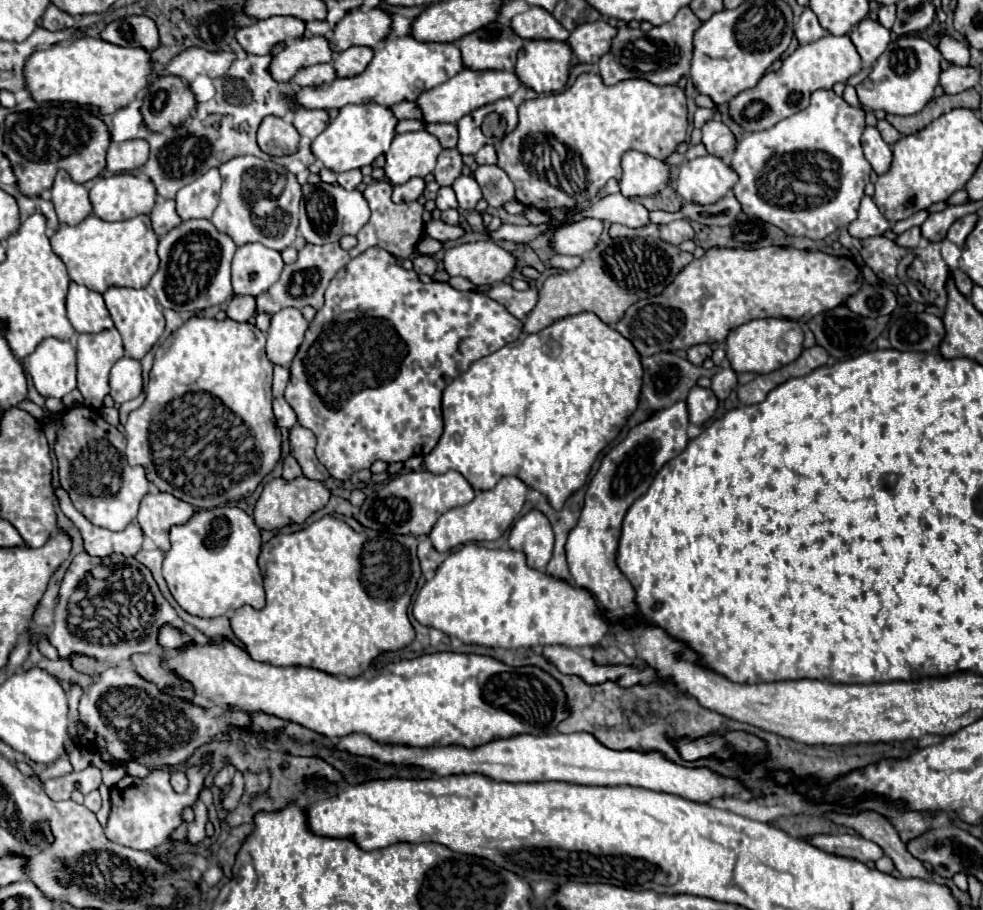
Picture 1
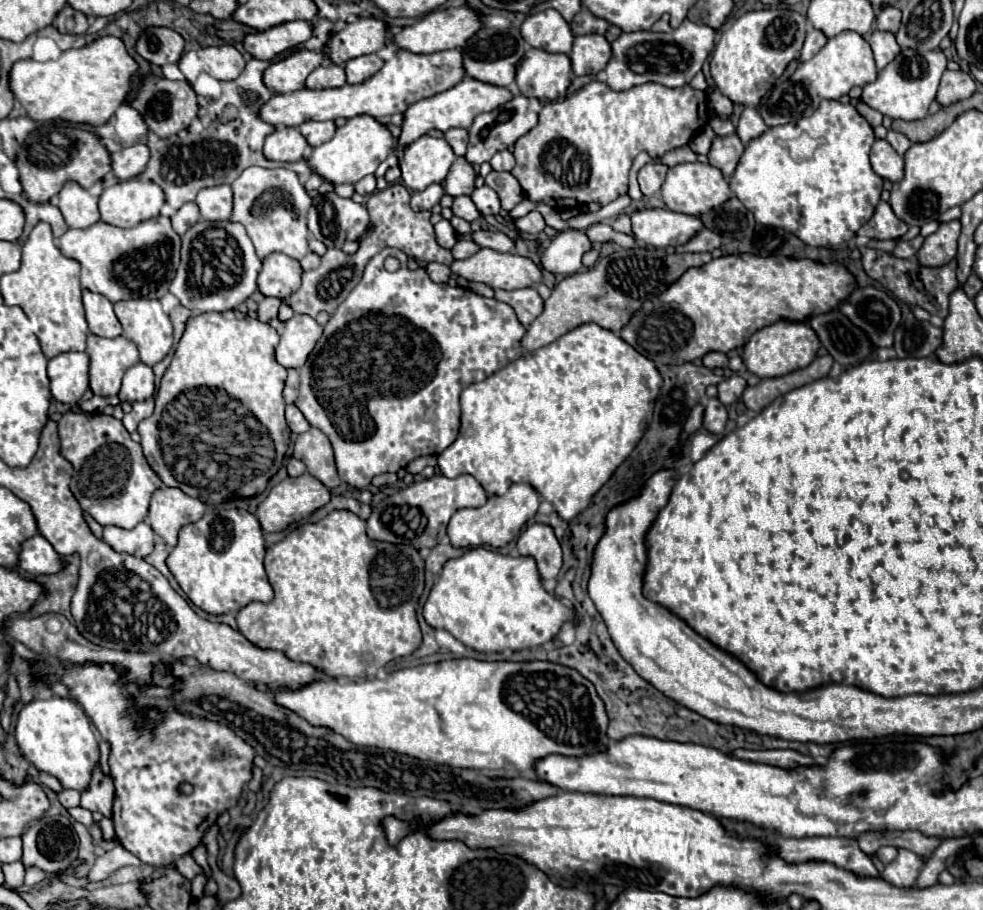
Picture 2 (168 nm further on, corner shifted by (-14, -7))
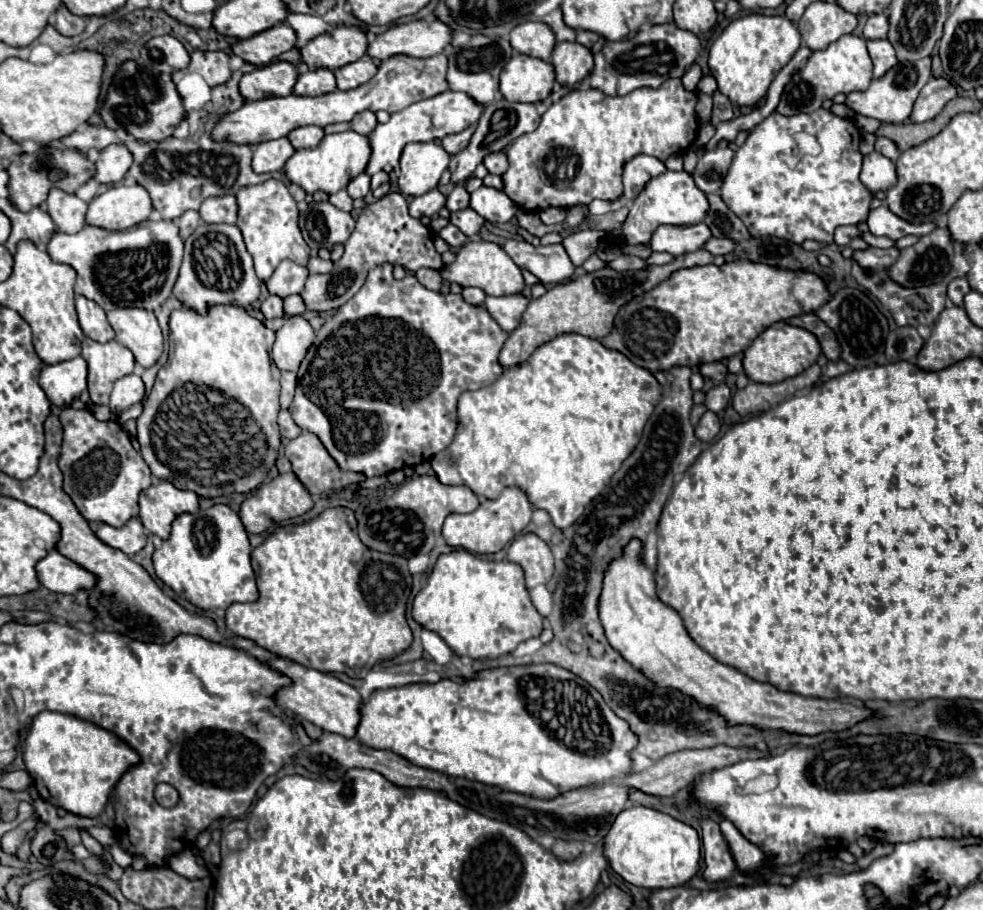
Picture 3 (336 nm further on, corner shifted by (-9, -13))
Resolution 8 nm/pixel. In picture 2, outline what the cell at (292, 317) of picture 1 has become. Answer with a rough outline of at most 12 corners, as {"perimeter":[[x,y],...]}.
{"perimeter":[[306,315],[286,321],[276,347],[282,367],[300,369],[322,327]]}

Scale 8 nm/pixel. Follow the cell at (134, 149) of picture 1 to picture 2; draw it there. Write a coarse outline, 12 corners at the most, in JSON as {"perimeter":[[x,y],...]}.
{"perimeter":[[144,143],[110,155],[118,179],[138,177],[150,159]]}

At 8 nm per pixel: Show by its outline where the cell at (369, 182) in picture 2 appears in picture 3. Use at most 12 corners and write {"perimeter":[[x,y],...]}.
{"perimeter":[[367,173],[347,185],[351,199],[361,199],[371,191]]}

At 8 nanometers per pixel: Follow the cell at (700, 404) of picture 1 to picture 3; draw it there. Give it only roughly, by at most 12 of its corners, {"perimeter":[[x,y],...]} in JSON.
{"perimeter":[[705,411],[695,435],[701,441],[713,441],[719,433],[719,419]]}

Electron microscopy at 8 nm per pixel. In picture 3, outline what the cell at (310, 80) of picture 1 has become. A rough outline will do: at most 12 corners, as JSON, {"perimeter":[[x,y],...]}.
{"perimeter":[[329,69],[299,75],[295,95],[325,95],[335,91]]}

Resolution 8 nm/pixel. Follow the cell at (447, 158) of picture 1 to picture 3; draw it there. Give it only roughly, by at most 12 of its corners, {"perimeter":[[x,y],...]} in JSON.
{"perimeter":[[463,183],[447,195],[449,211],[469,207],[469,193]]}

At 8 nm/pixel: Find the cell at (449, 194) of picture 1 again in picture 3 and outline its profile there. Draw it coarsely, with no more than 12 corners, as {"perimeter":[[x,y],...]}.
{"perimeter":[[471,207],[451,213],[449,221],[465,235],[479,233],[485,223]]}

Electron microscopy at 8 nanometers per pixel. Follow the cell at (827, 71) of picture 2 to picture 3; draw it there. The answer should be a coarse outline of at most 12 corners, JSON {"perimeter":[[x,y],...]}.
{"perimeter":[[843,35],[811,53],[775,113],[813,113],[837,93],[865,91],[865,41]]}

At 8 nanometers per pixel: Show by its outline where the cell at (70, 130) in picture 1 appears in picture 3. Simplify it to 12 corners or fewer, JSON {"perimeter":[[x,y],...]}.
{"perimeter":[[39,147],[7,167],[11,203],[31,211],[51,187],[67,193],[95,175],[75,149]]}

